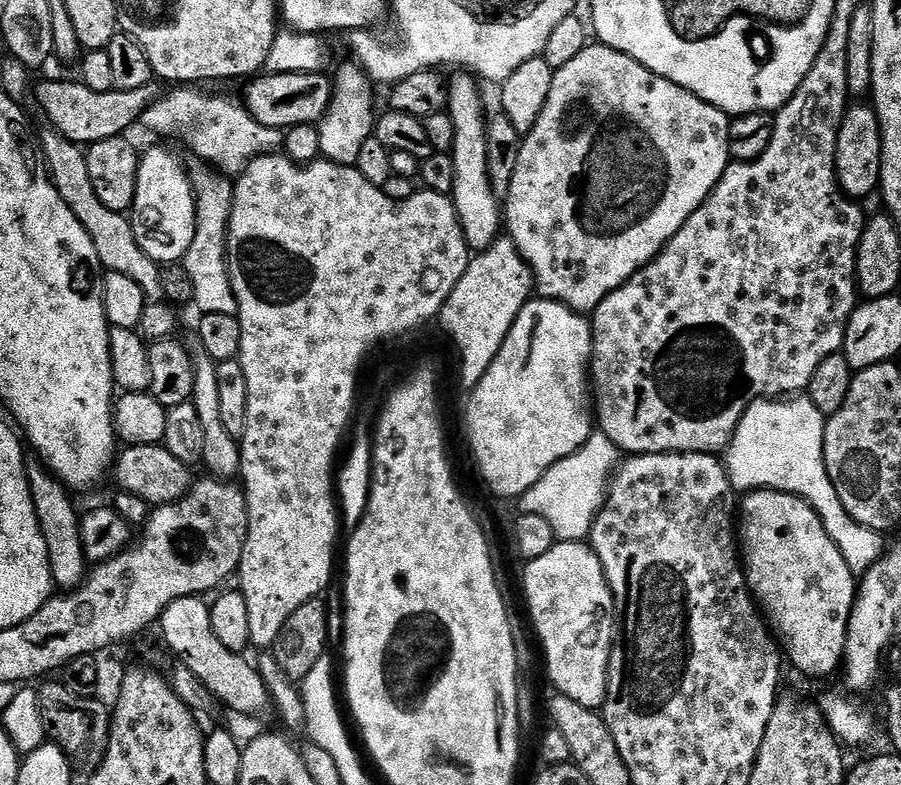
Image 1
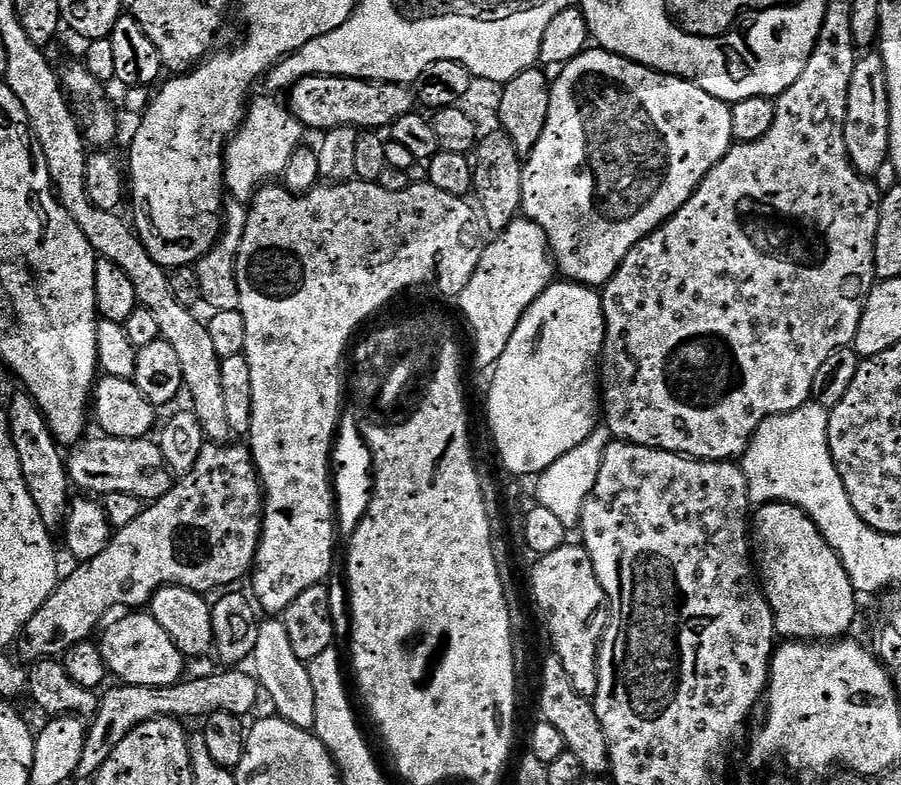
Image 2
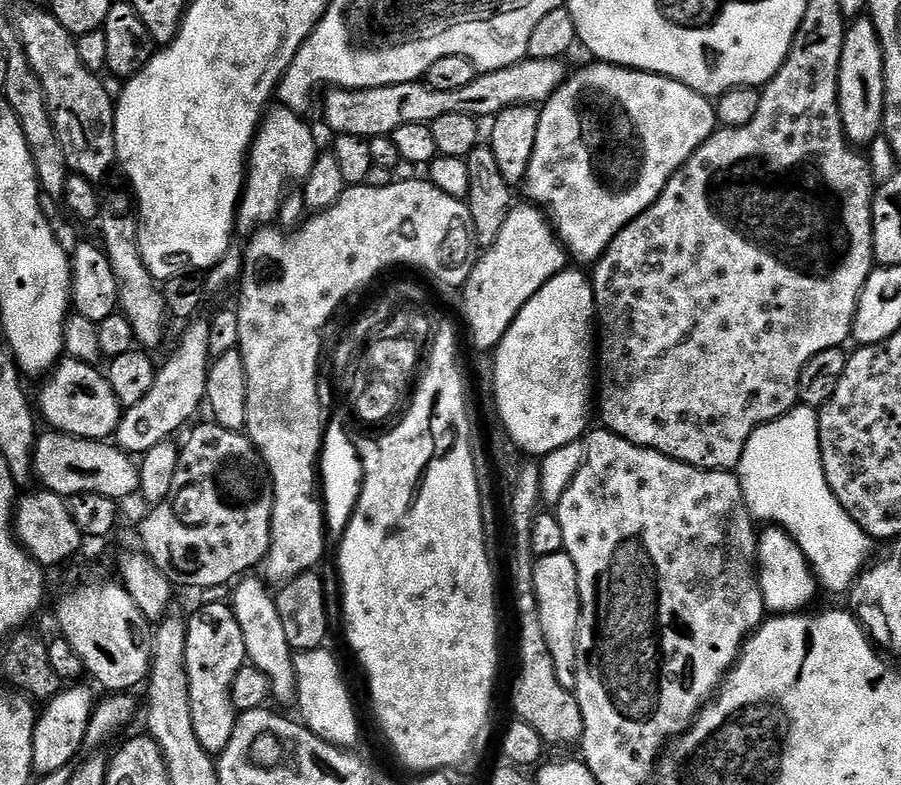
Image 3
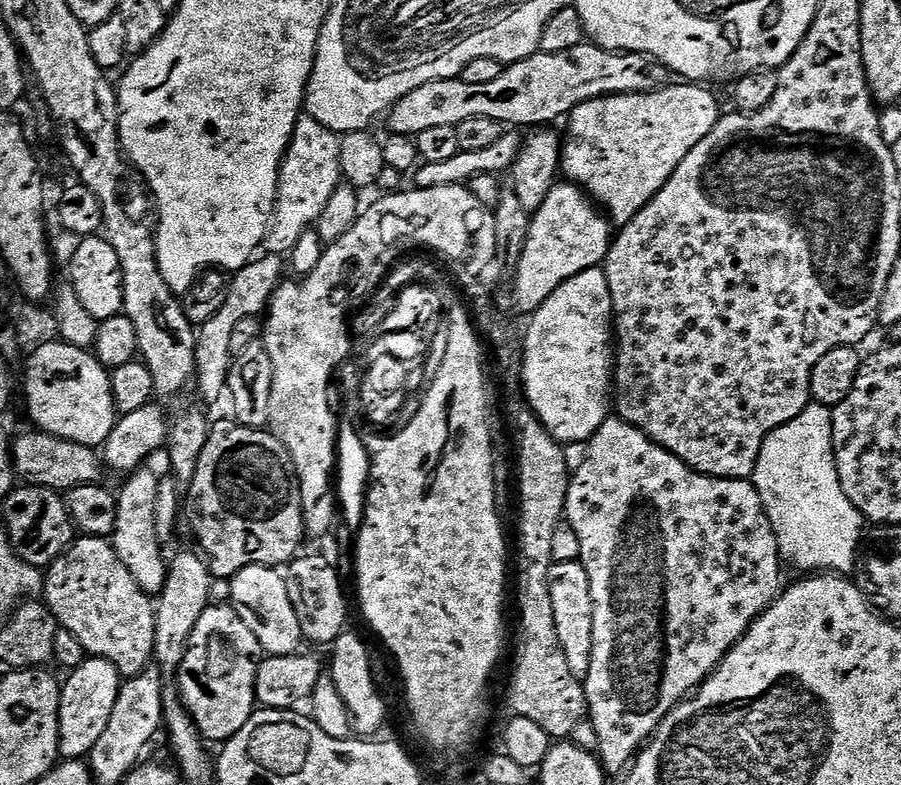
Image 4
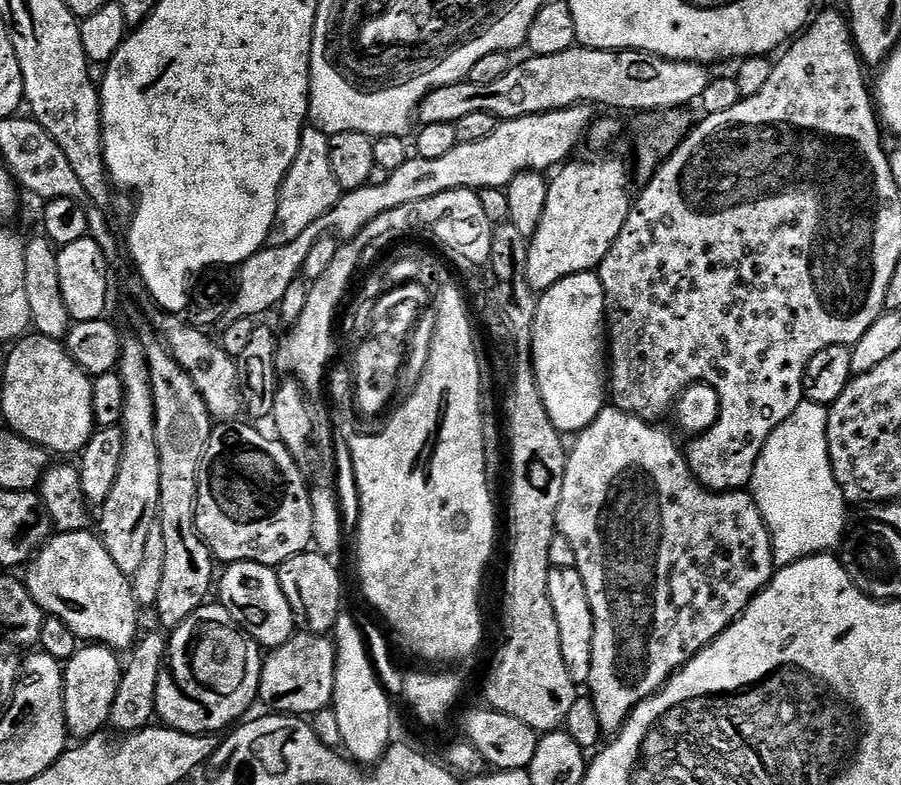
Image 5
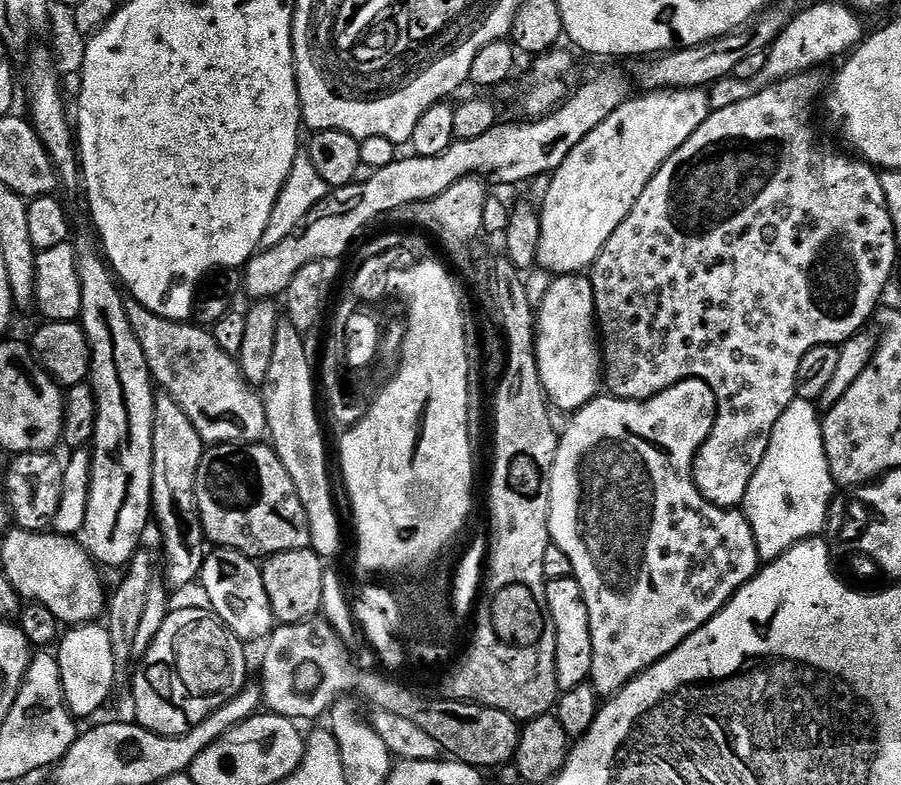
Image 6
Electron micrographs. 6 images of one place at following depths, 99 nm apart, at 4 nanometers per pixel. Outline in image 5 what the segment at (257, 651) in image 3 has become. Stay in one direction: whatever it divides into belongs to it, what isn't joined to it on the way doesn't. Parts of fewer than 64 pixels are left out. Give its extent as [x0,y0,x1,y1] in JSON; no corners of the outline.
[218,560,296,650]

